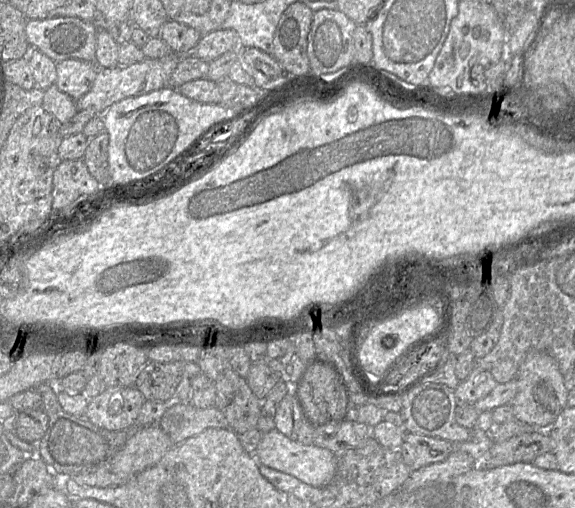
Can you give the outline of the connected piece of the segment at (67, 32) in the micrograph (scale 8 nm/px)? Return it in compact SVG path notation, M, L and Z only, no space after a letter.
M78 17L27 19L25 33L31 48L36 48L55 62L76 58L95 62L98 28Z

